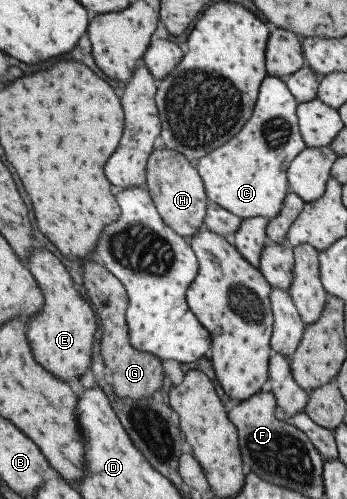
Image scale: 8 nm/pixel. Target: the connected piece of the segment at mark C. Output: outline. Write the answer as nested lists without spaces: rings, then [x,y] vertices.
[[[266,75],[248,122],[226,144],[195,162],[202,177],[206,196],[242,220],[255,216],[272,219],[282,208],[289,193],[287,168],[307,146],[299,131],[299,102],[284,81]]]

